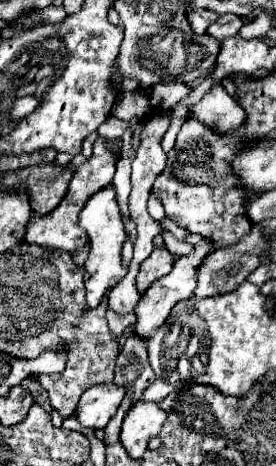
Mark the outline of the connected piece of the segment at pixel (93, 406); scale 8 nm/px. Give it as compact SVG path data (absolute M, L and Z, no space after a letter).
M102 383L86 389L78 403L78 421L90 429L106 427L120 407L124 395L126 389L114 383Z

